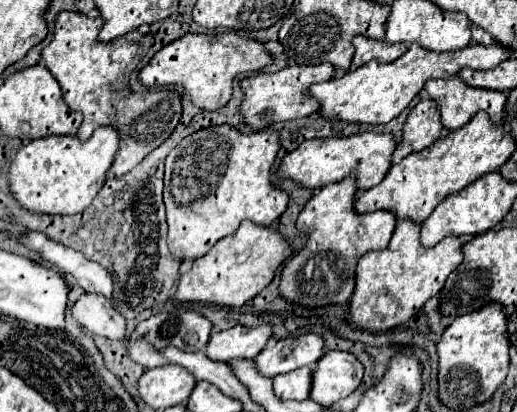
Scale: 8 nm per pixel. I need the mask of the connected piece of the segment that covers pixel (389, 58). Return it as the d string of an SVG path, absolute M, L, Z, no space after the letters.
M365 36L353 38L355 46L355 56L351 66L361 66L369 60L379 60L379 62L395 62L399 56L407 52L407 44L387 44L383 40L371 40Z

